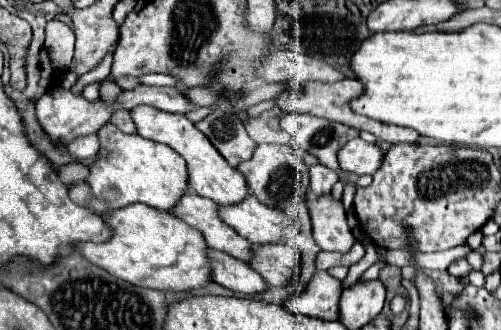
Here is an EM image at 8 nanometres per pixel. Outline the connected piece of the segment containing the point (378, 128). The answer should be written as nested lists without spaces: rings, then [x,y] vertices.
[[[347,78],[347,80],[341,80],[341,82],[335,82],[335,84],[305,84],[305,92],[303,94],[295,94],[291,90],[283,92],[279,98],[277,98],[277,106],[285,112],[305,112],[305,114],[313,114],[313,116],[321,116],[321,118],[327,118],[331,122],[341,122],[341,124],[347,124],[351,128],[357,128],[357,130],[367,130],[371,134],[377,136],[377,140],[381,142],[389,142],[389,144],[399,144],[399,142],[407,142],[407,144],[415,144],[419,142],[421,134],[419,132],[413,132],[411,128],[401,128],[401,126],[389,126],[389,124],[381,124],[379,120],[373,120],[373,118],[367,118],[367,116],[361,116],[361,114],[355,114],[351,108],[349,108],[349,102],[355,100],[357,96],[361,96],[361,90],[363,90],[363,84],[355,78]]]

